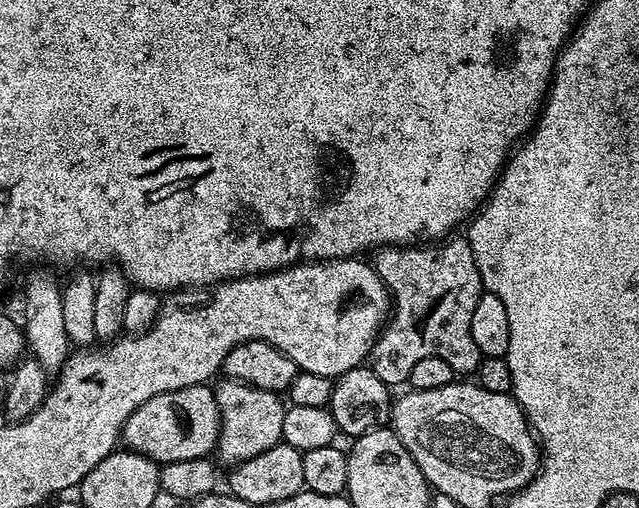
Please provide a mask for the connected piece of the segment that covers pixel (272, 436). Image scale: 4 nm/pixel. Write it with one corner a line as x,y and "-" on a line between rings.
231,379
221,382
214,389
220,412
220,437
216,440
215,448
215,452
220,453
219,460
224,460
228,467
235,467
246,459
254,459
254,455
262,455
262,451
270,451
270,447
281,444
282,419
286,408
281,394

